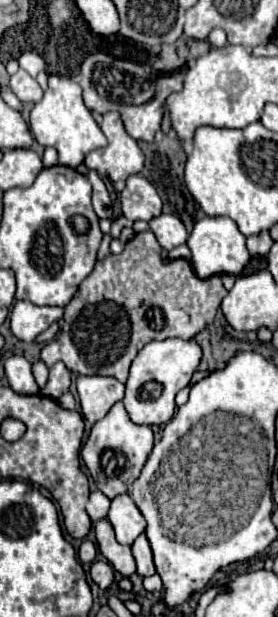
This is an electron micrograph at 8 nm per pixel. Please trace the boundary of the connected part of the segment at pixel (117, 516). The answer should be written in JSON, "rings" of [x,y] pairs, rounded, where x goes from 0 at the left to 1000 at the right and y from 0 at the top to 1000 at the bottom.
{"rings":[[[446,797],[403,810],[388,843],[403,846],[403,853],[417,859],[417,872],[439,882],[475,882],[525,856],[525,843],[460,797]]]}

